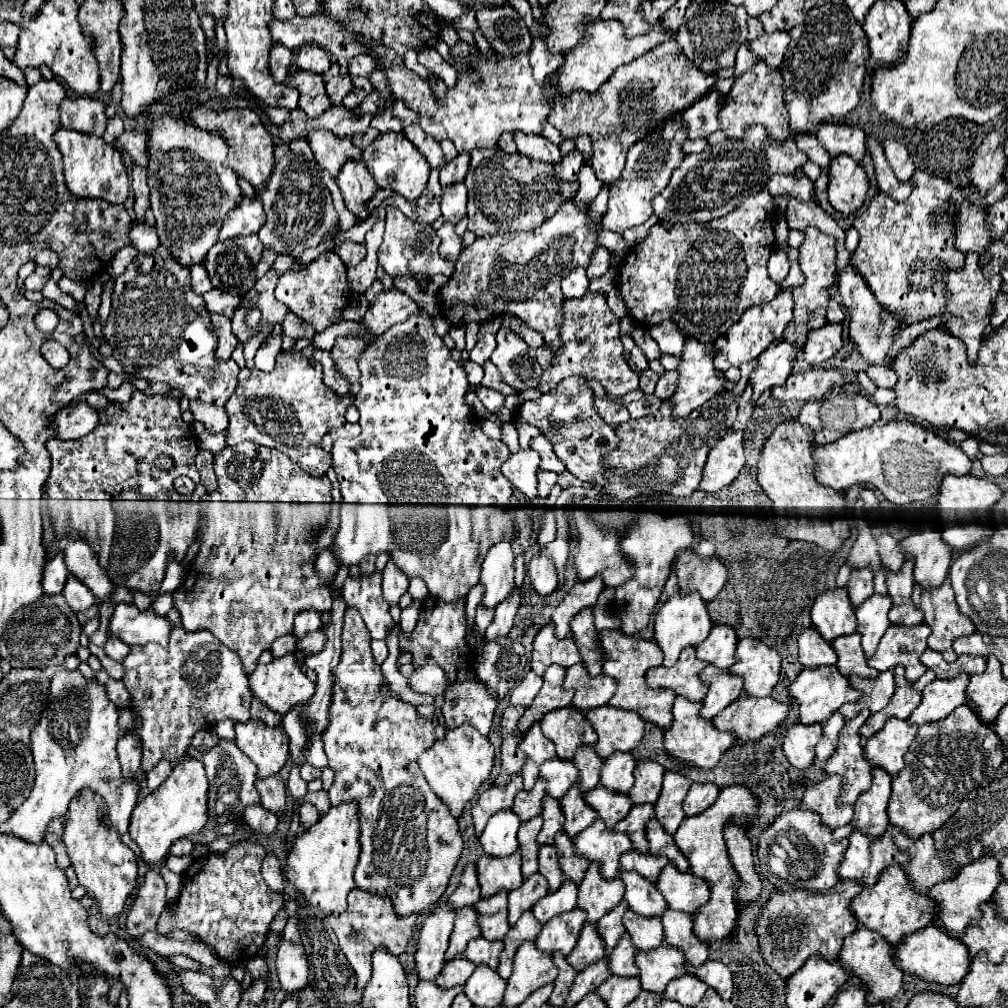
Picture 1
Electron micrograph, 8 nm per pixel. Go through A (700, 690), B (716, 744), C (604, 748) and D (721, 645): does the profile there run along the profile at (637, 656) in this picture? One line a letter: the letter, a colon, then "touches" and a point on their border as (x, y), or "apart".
A: touches (657, 687)
B: touches (672, 713)
C: touches (628, 709)
D: apart

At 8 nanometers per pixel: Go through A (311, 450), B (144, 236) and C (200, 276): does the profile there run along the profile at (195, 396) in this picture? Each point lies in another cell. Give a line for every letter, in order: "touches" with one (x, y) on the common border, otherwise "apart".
A: touches (225, 406)
B: touches (151, 251)
C: touches (190, 283)

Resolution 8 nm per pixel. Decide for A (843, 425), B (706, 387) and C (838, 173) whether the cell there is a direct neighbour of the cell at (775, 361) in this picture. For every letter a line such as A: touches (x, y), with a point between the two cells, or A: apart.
A: apart
B: apart
C: apart

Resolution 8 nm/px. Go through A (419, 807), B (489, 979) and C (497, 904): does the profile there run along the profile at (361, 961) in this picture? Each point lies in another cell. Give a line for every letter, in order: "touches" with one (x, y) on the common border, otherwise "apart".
A: touches (390, 901)
B: apart
C: apart

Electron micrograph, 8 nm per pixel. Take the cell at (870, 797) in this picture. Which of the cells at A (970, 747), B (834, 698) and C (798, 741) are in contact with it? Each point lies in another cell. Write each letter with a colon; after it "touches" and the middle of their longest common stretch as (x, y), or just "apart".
A: touches (889, 801)
B: apart
C: apart

